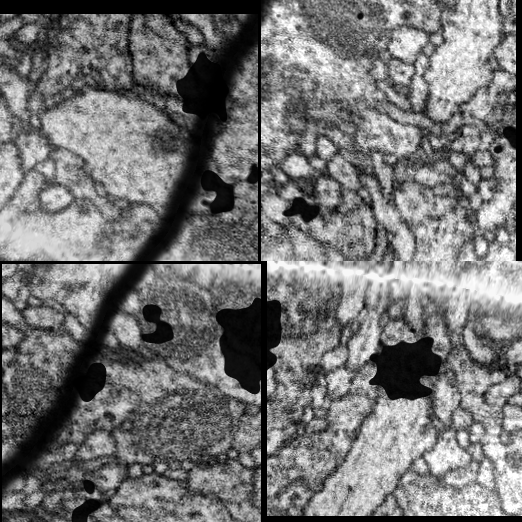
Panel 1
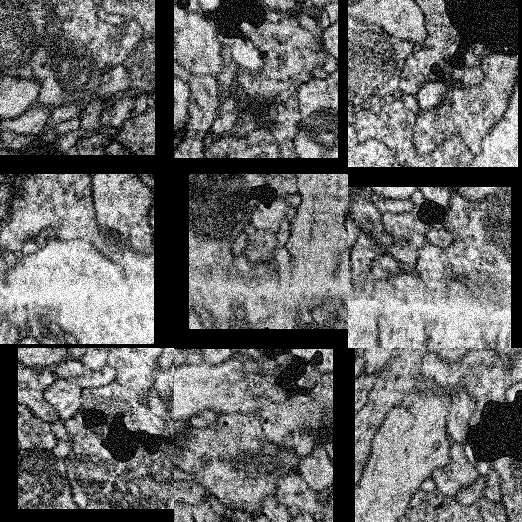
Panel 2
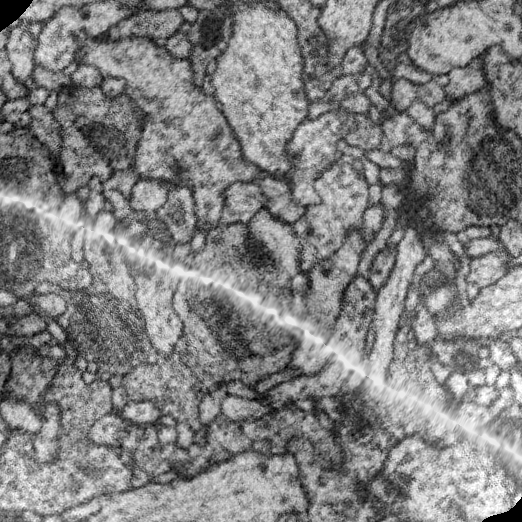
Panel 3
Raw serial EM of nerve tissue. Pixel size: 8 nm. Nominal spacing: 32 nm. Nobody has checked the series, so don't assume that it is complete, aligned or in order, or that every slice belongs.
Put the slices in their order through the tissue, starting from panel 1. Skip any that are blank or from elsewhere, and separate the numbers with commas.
1, 2, 3

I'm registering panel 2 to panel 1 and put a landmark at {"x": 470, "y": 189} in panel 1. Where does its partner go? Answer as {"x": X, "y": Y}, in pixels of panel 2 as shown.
{"x": 317, "y": 14}

